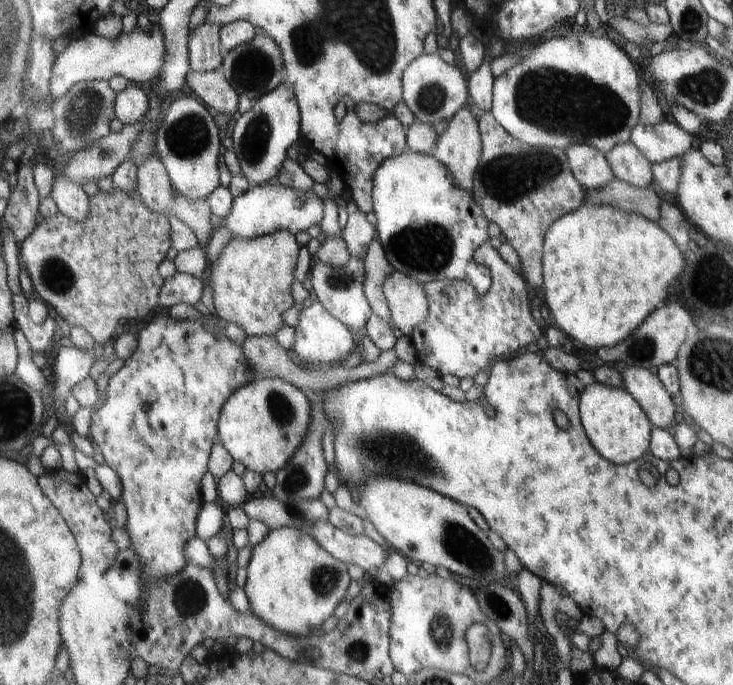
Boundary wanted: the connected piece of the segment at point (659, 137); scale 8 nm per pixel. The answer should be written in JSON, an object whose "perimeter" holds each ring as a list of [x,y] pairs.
{"perimeter":[[[663,120],[652,125],[637,123],[630,132],[630,140],[652,164],[680,157],[694,146],[694,139],[677,123]]]}

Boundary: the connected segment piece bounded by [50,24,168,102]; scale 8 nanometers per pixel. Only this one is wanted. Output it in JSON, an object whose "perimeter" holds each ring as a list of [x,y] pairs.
{"perimeter":[[[159,24],[149,31],[135,26],[132,31],[121,32],[114,39],[94,34],[81,36],[71,41],[59,54],[50,84],[50,98],[53,102],[62,99],[77,83],[83,81],[108,81],[113,77],[125,77],[131,84],[149,84],[160,78],[167,55],[166,36]]]}

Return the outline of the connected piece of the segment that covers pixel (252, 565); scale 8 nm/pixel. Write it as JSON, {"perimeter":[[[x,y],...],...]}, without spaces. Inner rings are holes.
{"perimeter":[[[300,528],[272,529],[261,544],[252,547],[252,551],[247,568],[248,581],[244,586],[251,613],[291,636],[313,639],[312,633],[335,614],[335,608],[347,594],[351,584],[347,564]]]}

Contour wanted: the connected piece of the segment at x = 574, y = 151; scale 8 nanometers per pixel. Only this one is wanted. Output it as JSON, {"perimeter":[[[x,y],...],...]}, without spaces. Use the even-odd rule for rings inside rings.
{"perimeter":[[[573,143],[563,152],[573,178],[584,190],[601,188],[613,179],[604,154],[591,145]]]}

